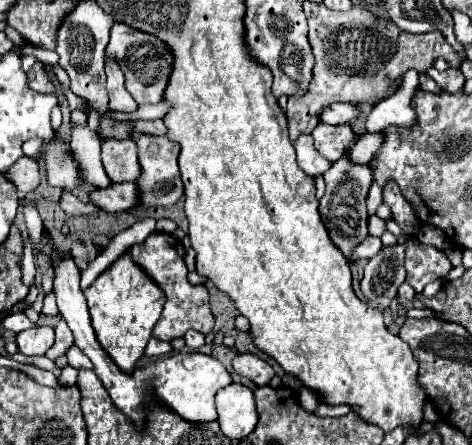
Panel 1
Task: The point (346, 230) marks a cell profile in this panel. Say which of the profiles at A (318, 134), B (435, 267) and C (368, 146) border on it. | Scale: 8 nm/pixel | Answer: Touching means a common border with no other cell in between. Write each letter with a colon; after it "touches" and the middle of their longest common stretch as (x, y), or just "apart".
A: touches (340, 157)
B: apart
C: touches (354, 160)

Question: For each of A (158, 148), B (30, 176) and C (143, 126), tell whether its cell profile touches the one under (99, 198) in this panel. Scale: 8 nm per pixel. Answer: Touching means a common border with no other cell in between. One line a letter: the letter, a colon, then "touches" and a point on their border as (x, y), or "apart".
A: touches (139, 193)
B: apart
C: apart

